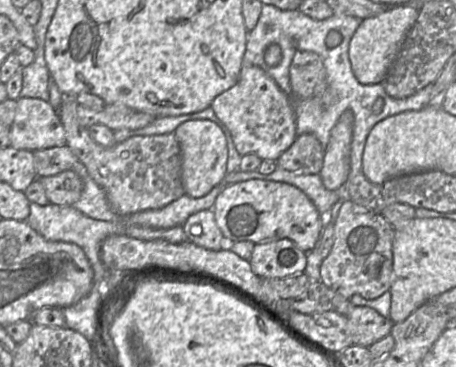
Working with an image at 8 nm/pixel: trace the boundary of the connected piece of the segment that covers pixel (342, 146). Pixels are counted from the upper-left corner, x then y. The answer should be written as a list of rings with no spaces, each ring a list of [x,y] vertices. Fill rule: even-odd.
[[[345,110],[330,132],[320,178],[326,189],[335,191],[347,181],[350,172],[351,141],[354,114]]]

